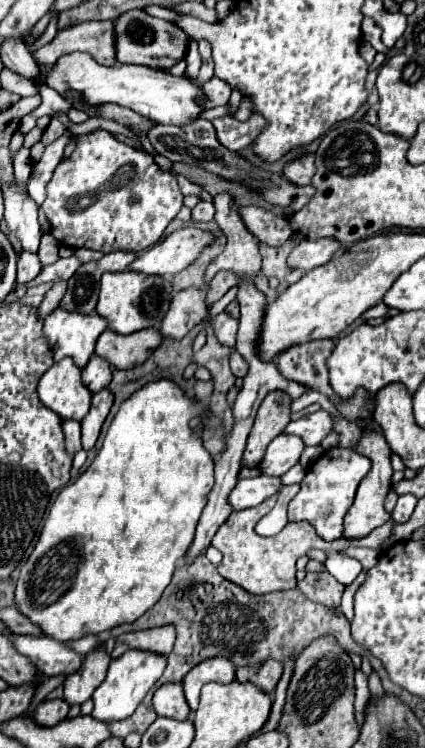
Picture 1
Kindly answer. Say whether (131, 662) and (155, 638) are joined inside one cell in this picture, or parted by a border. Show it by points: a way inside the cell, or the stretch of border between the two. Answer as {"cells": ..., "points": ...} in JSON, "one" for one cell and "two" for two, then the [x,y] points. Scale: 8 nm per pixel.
{"cells":"two","points":[[112,659],[120,658],[121,656],[125,655],[125,652],[128,651],[145,651],[153,653],[154,655],[166,657]]}

